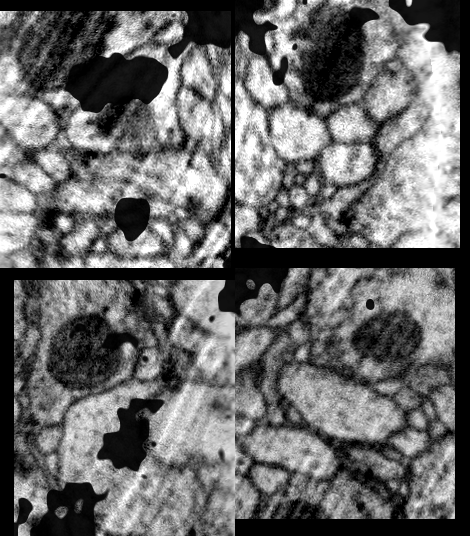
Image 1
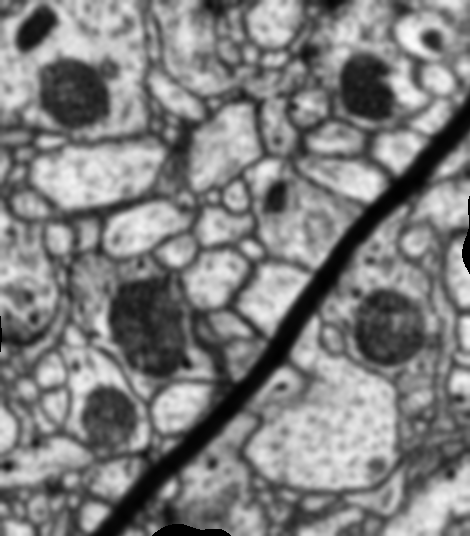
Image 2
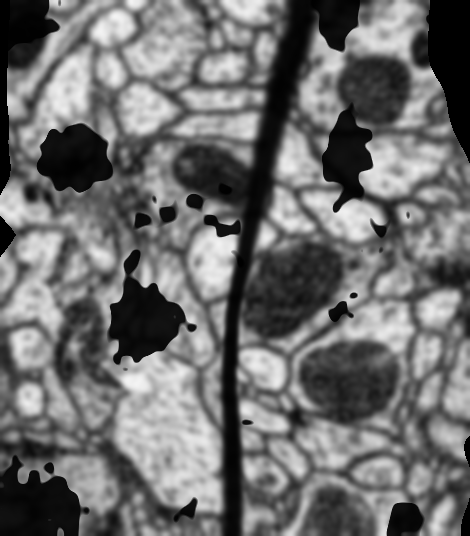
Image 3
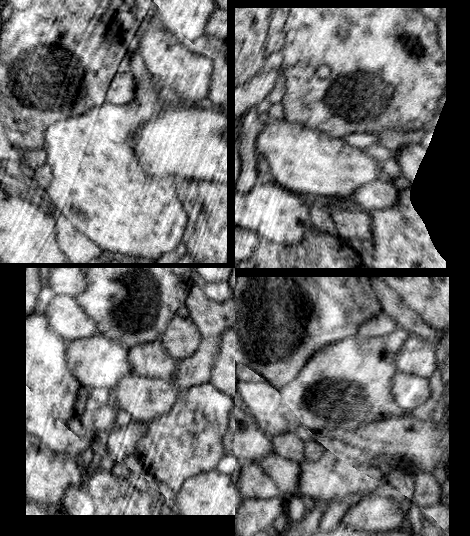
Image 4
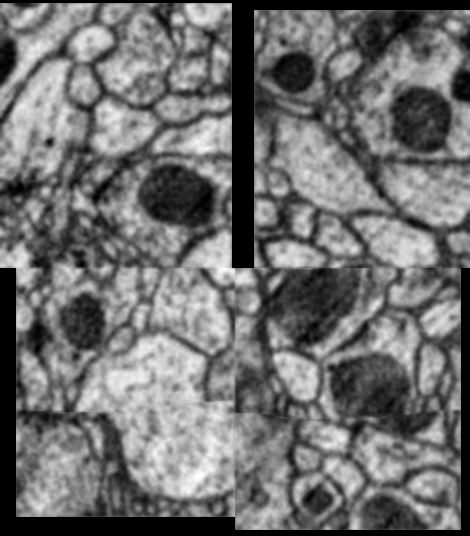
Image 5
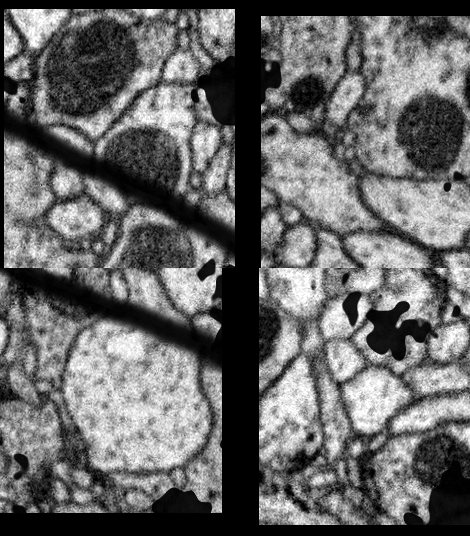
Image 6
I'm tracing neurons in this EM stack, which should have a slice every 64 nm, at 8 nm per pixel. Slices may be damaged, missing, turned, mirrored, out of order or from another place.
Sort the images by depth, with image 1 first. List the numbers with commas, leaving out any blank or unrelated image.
1, 4, 2, 6, 3, 5

